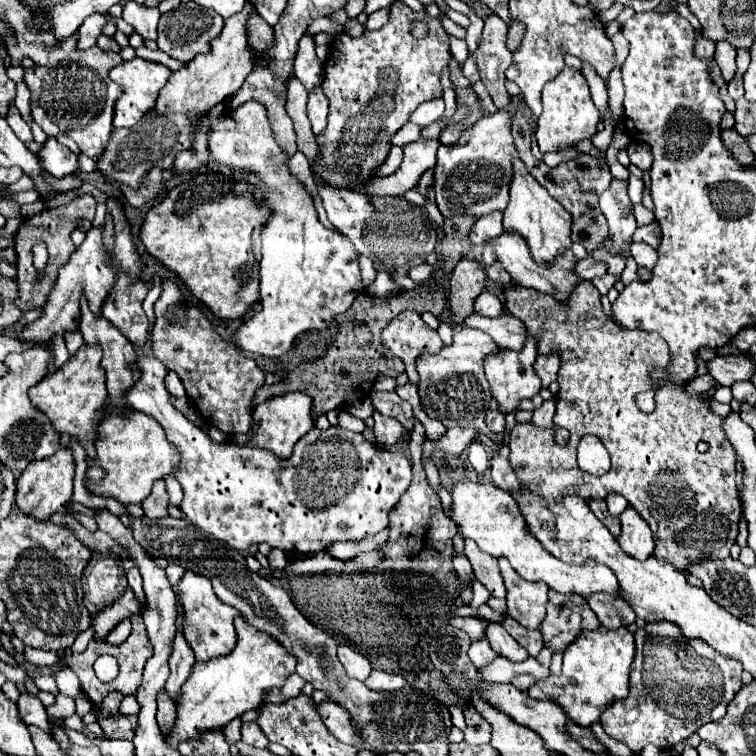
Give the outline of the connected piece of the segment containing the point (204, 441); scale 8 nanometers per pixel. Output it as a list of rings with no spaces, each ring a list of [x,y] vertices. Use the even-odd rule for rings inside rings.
[[[141,357],[139,369],[141,379],[125,393],[125,399],[133,409],[157,419],[169,443],[179,449],[181,463],[177,465],[175,479],[185,491],[181,511],[195,527],[213,535],[231,549],[247,551],[251,543],[269,543],[271,547],[289,553],[319,553],[331,543],[379,533],[389,525],[389,511],[411,483],[411,463],[403,453],[379,449],[361,433],[353,433],[341,427],[313,427],[297,441],[289,459],[277,459],[277,455],[265,449],[239,447],[235,443],[219,445],[173,407],[173,399],[163,385],[163,377],[167,373],[163,363],[159,363],[155,357]]]

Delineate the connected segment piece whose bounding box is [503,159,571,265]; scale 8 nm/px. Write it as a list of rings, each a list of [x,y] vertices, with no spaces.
[[[521,159],[513,161],[513,183],[509,195],[509,205],[503,211],[503,229],[521,235],[537,263],[551,265],[557,255],[563,255],[565,249],[571,249],[571,215],[545,191],[543,185],[537,183]]]

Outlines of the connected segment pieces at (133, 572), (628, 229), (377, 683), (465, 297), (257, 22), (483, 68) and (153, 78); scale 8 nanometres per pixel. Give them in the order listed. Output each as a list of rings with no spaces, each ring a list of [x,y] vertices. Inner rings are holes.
[[[123,559],[123,569],[125,569],[125,577],[127,577],[129,589],[133,591],[133,595],[137,597],[137,601],[139,601],[141,607],[145,609],[145,593],[143,593],[143,587],[141,587],[141,575],[139,575],[137,565],[135,565],[133,561]]]
[[[613,177],[613,183],[599,197],[599,207],[609,223],[609,239],[603,243],[603,249],[629,247],[637,223],[633,217],[633,203],[627,195],[627,181]]]
[[[373,671],[369,675],[369,679],[365,681],[365,685],[373,691],[397,691],[401,687],[405,687],[405,677],[403,675],[391,675],[385,671]]]
[[[463,259],[461,263],[457,263],[455,271],[453,271],[453,279],[449,281],[449,321],[455,325],[461,325],[461,319],[469,317],[473,313],[473,303],[475,299],[483,293],[485,289],[485,271],[477,261],[471,259]]]
[[[249,15],[249,45],[263,53],[273,45],[273,27],[267,25],[259,15]]]
[[[497,15],[485,17],[481,49],[475,55],[477,67],[481,71],[481,81],[485,83],[497,109],[507,109],[511,103],[511,95],[507,93],[507,87],[505,87],[507,83],[505,69],[509,67],[509,63],[513,63],[511,51],[505,45],[507,29],[509,27],[501,17]]]
[[[131,59],[131,61],[125,61],[125,63],[119,63],[117,67],[111,69],[109,77],[121,85],[121,95],[117,99],[117,105],[115,105],[115,115],[113,115],[113,127],[125,127],[125,129],[131,129],[147,111],[153,109],[155,105],[155,99],[159,95],[159,91],[163,89],[165,81],[169,79],[171,71],[165,67],[165,65],[159,65],[159,63],[153,63],[153,61],[145,61],[145,59]]]

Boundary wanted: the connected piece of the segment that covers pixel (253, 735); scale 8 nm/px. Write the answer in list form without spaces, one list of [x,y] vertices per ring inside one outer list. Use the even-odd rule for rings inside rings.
[[[255,721],[241,725],[241,741],[245,741],[251,747],[259,747],[259,749],[267,747],[267,739]]]

